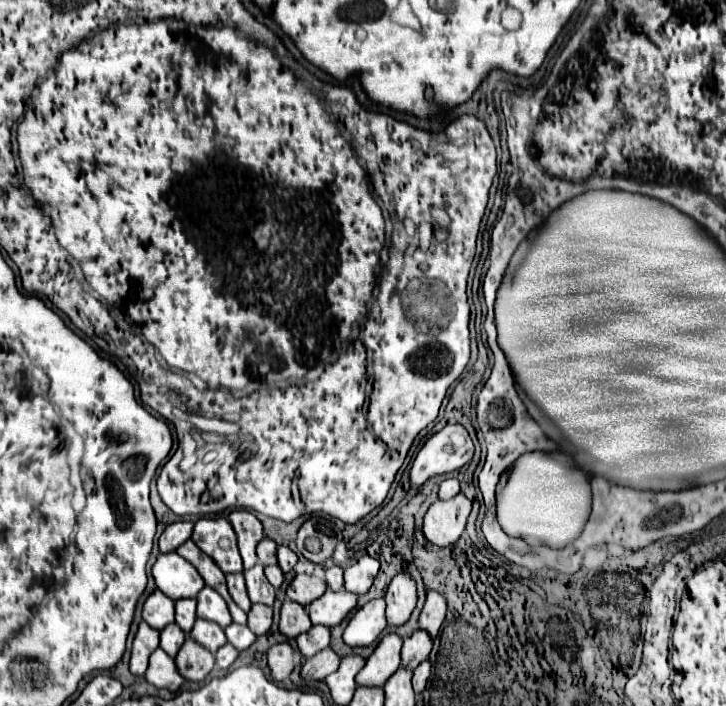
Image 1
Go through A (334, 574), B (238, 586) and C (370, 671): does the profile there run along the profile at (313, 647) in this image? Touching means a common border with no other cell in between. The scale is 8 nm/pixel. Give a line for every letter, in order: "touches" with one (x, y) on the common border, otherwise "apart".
A: apart
B: apart
C: apart

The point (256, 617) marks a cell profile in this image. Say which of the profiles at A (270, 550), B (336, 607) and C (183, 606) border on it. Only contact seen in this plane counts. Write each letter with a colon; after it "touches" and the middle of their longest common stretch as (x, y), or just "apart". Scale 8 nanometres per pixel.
A: apart
B: apart
C: apart

